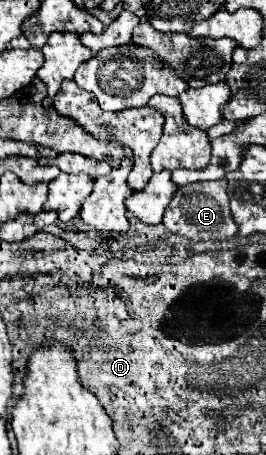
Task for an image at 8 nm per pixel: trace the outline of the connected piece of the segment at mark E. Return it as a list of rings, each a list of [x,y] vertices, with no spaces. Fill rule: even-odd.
[[[227,180],[215,182],[195,182],[181,186],[175,196],[171,198],[165,214],[163,224],[169,232],[189,238],[191,242],[203,240],[229,240],[237,234],[237,224],[231,218],[229,210],[229,196],[227,196]]]

